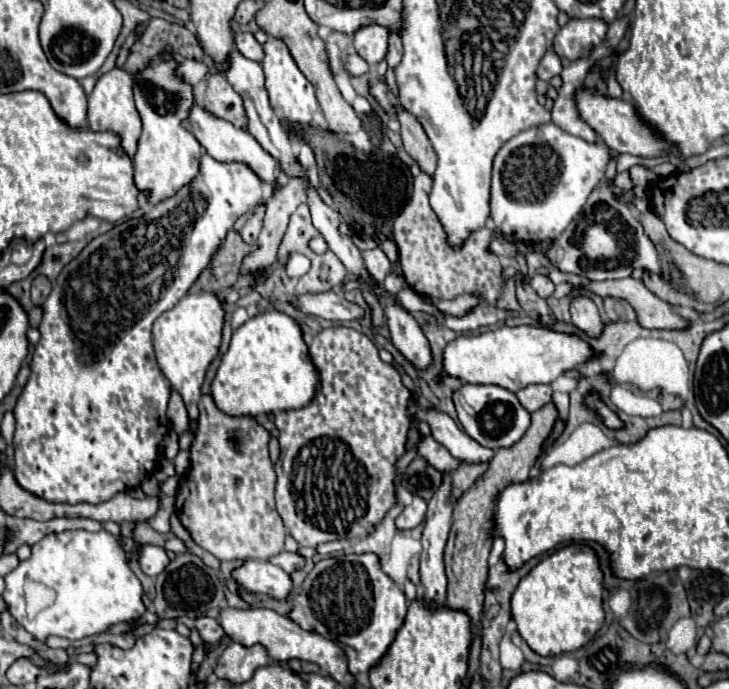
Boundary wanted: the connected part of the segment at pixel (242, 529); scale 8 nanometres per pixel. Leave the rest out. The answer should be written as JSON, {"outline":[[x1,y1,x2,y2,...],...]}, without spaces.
{"outline":[[203,394,199,400,199,422,195,430,195,438,191,444,191,466,187,474,181,478,177,496,175,496,175,512,181,524,189,530,191,538,217,556,219,560,231,558,257,558,267,560,271,556,281,554,285,548,285,524,275,510,275,470,267,452,267,444,271,440,269,432,255,420,255,416,229,416,221,412,211,394]]}

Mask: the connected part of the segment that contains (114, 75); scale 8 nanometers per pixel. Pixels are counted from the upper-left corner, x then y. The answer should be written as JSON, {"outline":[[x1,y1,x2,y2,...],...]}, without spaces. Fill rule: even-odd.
{"outline":[[113,68,111,72,103,74,91,96,89,96,89,128,93,132,115,132,121,136,121,148,125,150,125,154,129,154,129,158,133,158,135,150,137,150,137,142,141,136,141,118,139,112,135,108,133,102,133,78,121,70,121,68]]}

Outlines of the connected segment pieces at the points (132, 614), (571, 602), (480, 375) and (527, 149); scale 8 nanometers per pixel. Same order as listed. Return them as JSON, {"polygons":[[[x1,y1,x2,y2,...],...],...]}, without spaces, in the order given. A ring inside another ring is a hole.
{"polygons":[[[65,530,61,534,45,536,31,550,31,558,19,562,19,566,5,576,7,588,3,592,3,600,7,602,7,610,15,616,15,620,35,638,45,640,47,636,61,636,79,640,105,632,113,624,137,620,145,612,141,582,127,566,127,554,121,548,119,538,115,538,111,532],[23,580,39,580,57,592,55,604,37,614,33,620,25,616]],[[571,544,543,558,513,592,511,612,519,634,537,654,557,656,579,650,605,622,603,572,597,552,587,544]],[[501,326,477,336,461,336,447,344,445,372,469,384,497,384,519,392,529,384,551,384,561,374,579,368,595,356,593,348,577,334,557,332,549,326]],[[541,124,529,128,501,146,493,160,491,178,491,220,495,226,511,240,519,242,549,242,561,236,569,222,579,214,581,206,587,202,593,186,605,178,605,168,613,158,611,148,605,142,585,142,583,138,563,132,555,124]]]}

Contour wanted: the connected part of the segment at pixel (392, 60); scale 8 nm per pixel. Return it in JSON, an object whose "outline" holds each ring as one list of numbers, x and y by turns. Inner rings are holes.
{"outline":[[390,31,389,35,389,50,387,50,387,64,391,68,395,68,399,62,401,62,401,56,403,56,403,46,401,46,401,38]]}

